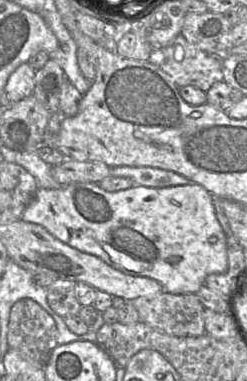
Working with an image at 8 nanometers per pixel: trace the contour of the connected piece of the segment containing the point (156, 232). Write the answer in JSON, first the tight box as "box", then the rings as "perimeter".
{"box":[22,181,228,294],"perimeter":[[[193,181],[164,188],[136,185],[112,192],[104,190],[97,182],[73,182],[56,189],[39,188],[23,212],[22,220],[44,227],[63,243],[95,255],[123,273],[158,281],[167,293],[196,294],[209,275],[228,269],[227,238],[216,217],[213,196]]]}

